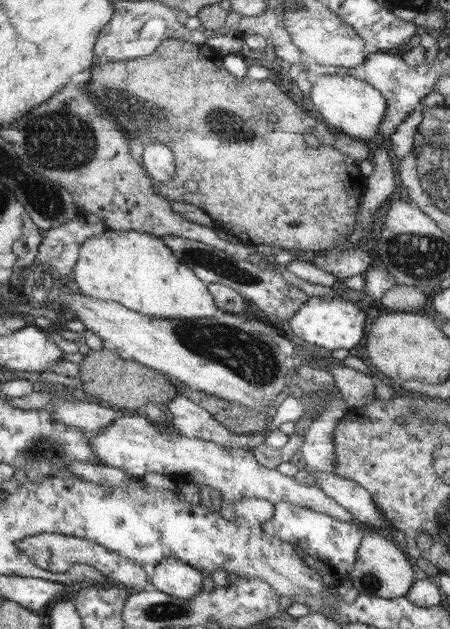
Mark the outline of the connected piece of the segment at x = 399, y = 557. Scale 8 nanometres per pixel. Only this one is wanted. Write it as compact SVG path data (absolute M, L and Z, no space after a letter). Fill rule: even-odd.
M369 533L362 539L357 563L352 573L352 583L360 595L374 595L383 599L406 597L421 574L408 552L403 553L392 539L385 539L379 533Z

